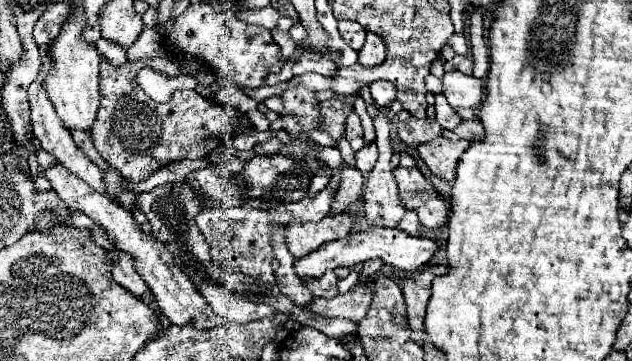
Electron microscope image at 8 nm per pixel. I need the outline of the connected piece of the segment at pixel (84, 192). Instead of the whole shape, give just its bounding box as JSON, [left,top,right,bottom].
[45,164,227,330]

